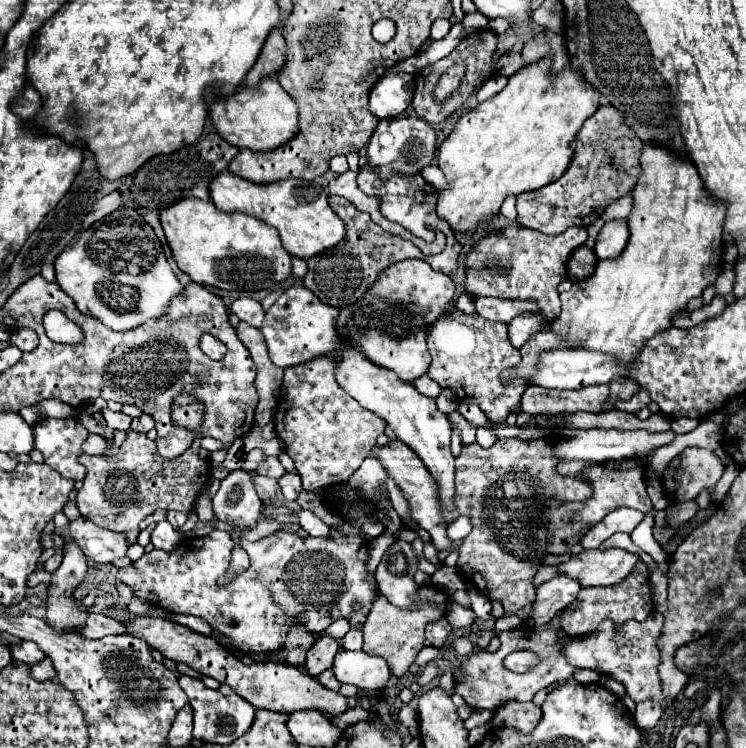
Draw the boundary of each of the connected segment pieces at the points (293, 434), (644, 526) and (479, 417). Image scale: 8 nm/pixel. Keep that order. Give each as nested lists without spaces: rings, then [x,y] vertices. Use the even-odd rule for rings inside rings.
[[[317,356],[299,366],[285,368],[285,376],[283,376],[283,386],[281,386],[283,398],[275,414],[275,432],[283,440],[285,452],[293,458],[297,466],[297,474],[303,480],[303,490],[307,492],[315,492],[319,488],[337,482],[347,482],[347,478],[351,478],[353,472],[361,466],[361,462],[371,454],[371,448],[375,446],[377,438],[385,432],[387,426],[387,422],[381,416],[359,406],[359,402],[353,400],[337,384],[335,378],[337,362],[339,362],[337,356]]]
[[[651,508],[645,518],[639,522],[639,526],[631,532],[631,540],[635,542],[635,546],[639,546],[643,552],[651,554],[655,562],[661,564],[663,570],[667,570],[667,554],[661,550],[661,546],[657,544],[657,540],[653,538],[653,518],[655,518],[655,508]]]
[[[459,402],[459,406],[457,406],[457,412],[459,414],[463,414],[473,426],[489,426],[489,428],[493,428],[493,424],[487,424],[487,416],[483,414],[483,410],[477,406],[477,404],[467,404],[467,402]]]

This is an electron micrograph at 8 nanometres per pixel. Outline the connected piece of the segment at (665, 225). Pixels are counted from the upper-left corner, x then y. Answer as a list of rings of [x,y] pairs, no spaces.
[[[643,146],[639,156],[641,174],[637,178],[637,186],[633,190],[633,210],[627,218],[629,224],[629,242],[625,250],[613,260],[599,260],[593,276],[575,282],[569,292],[561,292],[561,316],[553,322],[549,332],[539,332],[521,348],[521,362],[513,368],[505,368],[501,376],[505,376],[505,384],[513,378],[523,378],[527,386],[533,384],[533,374],[537,370],[539,358],[549,350],[597,350],[603,354],[615,356],[617,366],[627,366],[641,354],[647,340],[657,332],[671,328],[673,316],[689,304],[691,298],[703,294],[707,286],[715,282],[723,264],[723,248],[721,248],[721,228],[725,218],[725,206],[713,202],[705,192],[701,178],[693,164],[683,156],[671,156],[663,148]]]

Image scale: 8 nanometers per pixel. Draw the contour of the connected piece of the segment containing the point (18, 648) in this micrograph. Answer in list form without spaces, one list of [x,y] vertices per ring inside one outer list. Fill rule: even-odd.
[[[23,640],[23,642],[11,646],[11,656],[25,662],[25,664],[37,664],[45,658],[45,652],[35,642],[31,642],[31,640],[25,642]]]

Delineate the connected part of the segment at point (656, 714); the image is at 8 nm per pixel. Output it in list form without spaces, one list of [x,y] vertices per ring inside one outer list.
[[[645,700],[645,702],[637,704],[633,718],[635,718],[635,724],[639,730],[649,732],[657,724],[661,714],[663,714],[663,708],[659,704],[653,704],[653,700]]]

